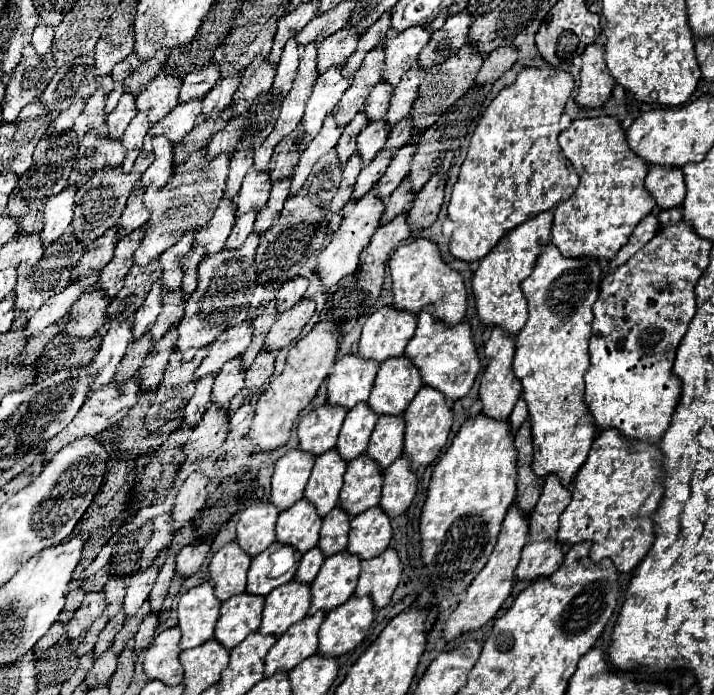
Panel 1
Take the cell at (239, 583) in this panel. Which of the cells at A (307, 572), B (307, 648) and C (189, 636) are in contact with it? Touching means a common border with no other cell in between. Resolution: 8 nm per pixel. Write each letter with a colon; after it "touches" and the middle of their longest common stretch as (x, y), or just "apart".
A: apart
B: apart
C: touches (214, 591)

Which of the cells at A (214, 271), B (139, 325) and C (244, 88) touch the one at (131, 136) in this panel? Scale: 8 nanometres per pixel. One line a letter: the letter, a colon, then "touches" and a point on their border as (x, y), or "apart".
A: apart
B: apart
C: apart

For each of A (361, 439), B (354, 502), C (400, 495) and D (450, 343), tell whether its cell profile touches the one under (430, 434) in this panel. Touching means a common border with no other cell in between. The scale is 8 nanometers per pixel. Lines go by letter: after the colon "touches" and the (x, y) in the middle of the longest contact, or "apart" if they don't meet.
A: apart
B: apart
C: touches (410, 463)
D: touches (438, 390)

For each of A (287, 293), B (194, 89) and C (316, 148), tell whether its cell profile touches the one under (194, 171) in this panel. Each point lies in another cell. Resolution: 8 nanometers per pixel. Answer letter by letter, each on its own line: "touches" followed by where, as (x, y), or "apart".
A: apart
B: apart
C: apart

